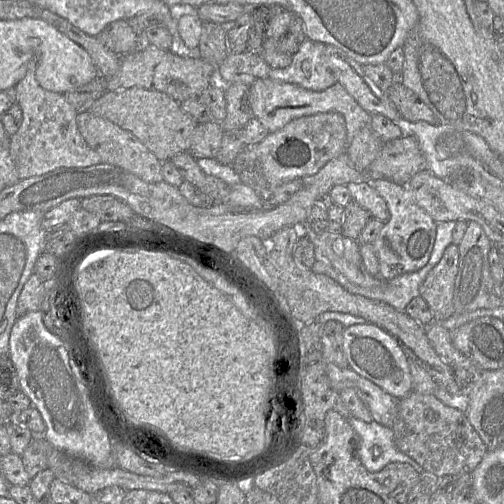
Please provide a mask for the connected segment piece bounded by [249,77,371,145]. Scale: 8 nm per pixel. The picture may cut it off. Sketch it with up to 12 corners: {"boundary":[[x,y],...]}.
{"boundary":[[258,79],[253,116],[269,133],[301,116],[338,112],[348,145],[371,114],[338,81],[313,91]]}

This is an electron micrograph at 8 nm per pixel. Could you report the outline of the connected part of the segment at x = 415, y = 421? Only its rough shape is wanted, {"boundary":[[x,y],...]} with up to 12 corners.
{"boundary":[[434,394],[399,399],[397,448],[438,478],[488,451],[465,413]]}

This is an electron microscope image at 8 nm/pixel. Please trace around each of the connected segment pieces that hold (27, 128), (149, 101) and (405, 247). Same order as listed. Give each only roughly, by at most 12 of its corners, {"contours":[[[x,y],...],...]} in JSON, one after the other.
{"contours":[[[30,70],[10,137],[19,180],[102,163],[64,94]],[[143,87],[106,91],[89,111],[131,132],[161,162],[199,125]],[[368,181],[388,220],[372,242],[390,280],[429,261],[437,222],[406,185]]]}

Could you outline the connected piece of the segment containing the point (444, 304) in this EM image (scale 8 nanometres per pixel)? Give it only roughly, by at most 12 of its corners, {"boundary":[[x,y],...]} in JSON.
{"boundary":[[451,243],[420,287],[434,317],[454,314],[458,245]]}

